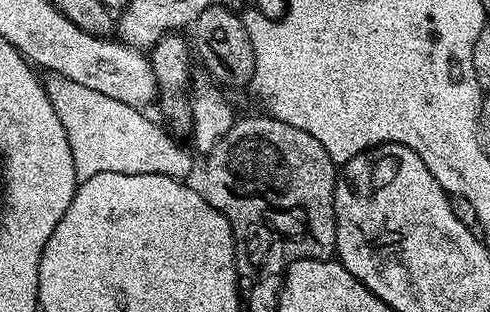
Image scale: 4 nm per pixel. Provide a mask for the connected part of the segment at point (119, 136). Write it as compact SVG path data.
M58 71L45 72L42 80L46 95L54 103L54 111L58 111L62 119L62 127L66 127L68 132L77 178L83 179L103 173L170 175L177 179L188 179L191 175L193 154L187 148L184 150L176 142L179 140L159 120L151 121L144 114L147 112L141 111L135 105L118 103L118 99L110 99L110 95L102 95L102 91L90 91L90 87L82 87L82 83L74 83L74 79L66 79L66 75L58 75Z

